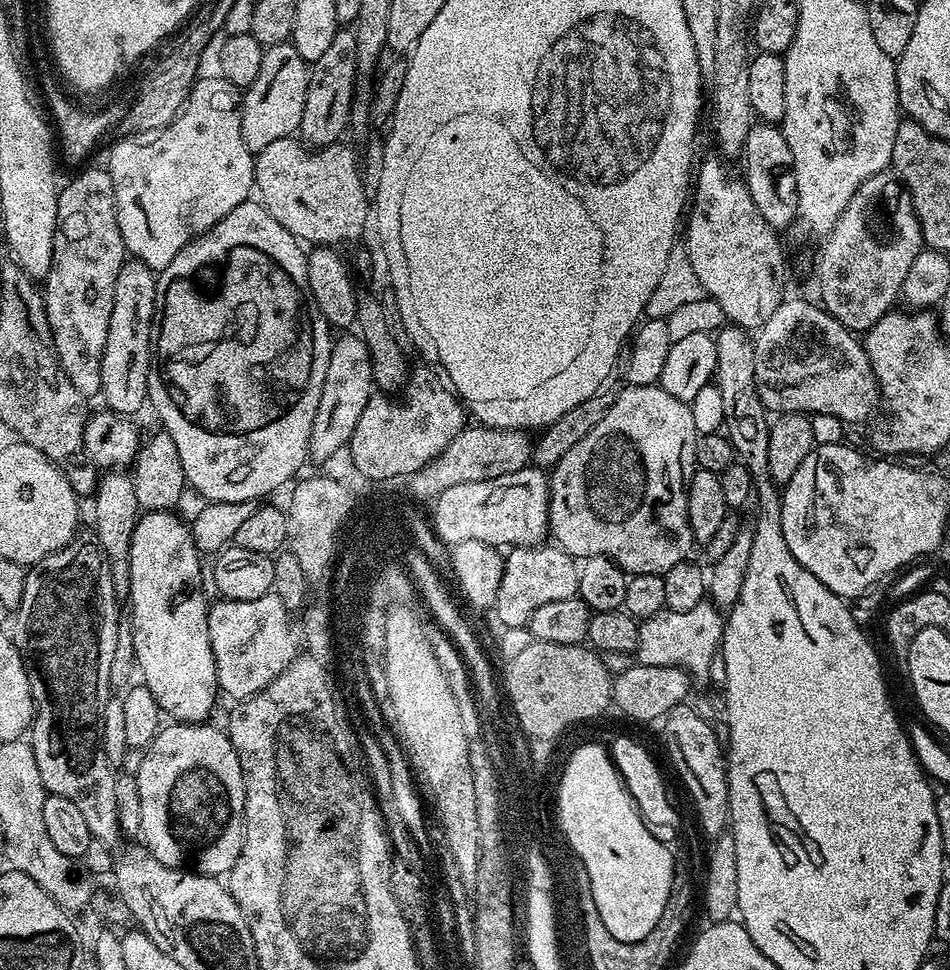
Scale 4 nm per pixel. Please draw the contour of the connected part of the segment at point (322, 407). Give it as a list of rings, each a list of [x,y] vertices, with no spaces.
[[[344,334],[337,337],[332,345],[330,362],[327,363],[326,379],[323,383],[322,397],[319,398],[318,411],[310,430],[308,446],[309,459],[324,462],[339,449],[345,449],[351,440],[354,427],[366,408],[366,402],[374,394],[373,368],[370,362],[369,348],[356,334]]]

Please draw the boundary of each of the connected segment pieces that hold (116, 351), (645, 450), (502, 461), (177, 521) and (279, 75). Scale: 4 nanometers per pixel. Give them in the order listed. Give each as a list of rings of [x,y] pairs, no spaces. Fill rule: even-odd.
[[[135,258],[125,259],[122,270],[118,270],[118,282],[114,286],[114,310],[110,310],[110,330],[106,334],[106,346],[102,354],[102,386],[100,387],[100,396],[105,400],[107,411],[116,412],[119,416],[131,417],[132,412],[136,412],[140,407],[145,407],[148,399],[148,371],[152,365],[152,346],[154,343],[154,321],[158,316],[158,309],[156,307],[156,277],[157,273],[153,272],[151,268],[147,268],[144,263]]]
[[[641,382],[628,384],[620,393],[614,396],[605,416],[580,442],[575,443],[554,468],[551,469],[548,482],[548,529],[553,541],[573,558],[587,558],[589,556],[605,556],[615,560],[618,567],[624,572],[637,576],[638,574],[654,574],[663,576],[670,566],[678,566],[694,548],[690,522],[688,521],[688,483],[696,468],[696,438],[697,431],[694,426],[694,414],[691,404],[682,402],[678,398],[666,394],[659,383]]]
[[[481,424],[466,426],[447,444],[442,455],[407,477],[406,484],[414,497],[430,502],[440,496],[443,490],[461,485],[462,482],[489,481],[502,474],[516,473],[529,465],[533,455],[534,444],[528,436],[529,433],[523,429],[488,428]]]
[[[175,511],[167,512],[144,512],[139,517],[133,530],[133,538],[130,542],[129,550],[129,592],[130,603],[132,602],[132,652],[136,655],[136,664],[140,667],[142,682],[150,690],[150,694],[154,694],[154,698],[158,702],[161,713],[168,712],[173,721],[182,724],[198,724],[209,719],[208,715],[212,712],[212,707],[216,704],[216,696],[218,697],[218,685],[216,682],[216,659],[212,653],[212,643],[210,642],[210,634],[208,633],[208,610],[209,601],[202,590],[202,582],[200,577],[202,569],[200,569],[201,553],[197,552],[196,544],[192,540],[191,527],[185,521],[181,520]]]
[[[290,42],[265,47],[258,78],[254,78],[249,88],[243,89],[240,109],[242,142],[246,142],[253,154],[266,150],[266,146],[270,146],[270,142],[278,142],[278,138],[295,137],[299,133],[309,67],[309,61],[304,60]]]

